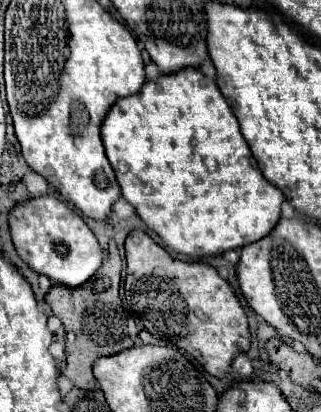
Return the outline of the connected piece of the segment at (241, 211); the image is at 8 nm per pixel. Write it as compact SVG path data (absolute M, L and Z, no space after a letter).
M185 69L185 71L171 73L171 75L161 75L157 81L145 81L145 85L141 87L141 91L137 95L119 99L109 109L109 113L107 113L105 121L103 121L101 139L105 143L105 153L109 157L109 163L113 165L115 175L117 175L117 181L121 185L123 199L135 207L137 215L147 223L147 227L151 231L155 231L161 237L161 241L169 249L173 249L175 253L201 259L201 257L215 257L215 255L221 255L225 251L231 251L231 249L241 249L241 247L245 247L249 243L255 243L255 241L267 237L271 233L271 229L281 219L281 203L285 201L283 193L261 175L261 169L257 167L257 161L255 161L255 157L253 157L247 141L243 139L243 135L239 131L239 121L233 115L229 103L221 95L217 83L213 79L209 79L209 77L205 77L199 69Z

